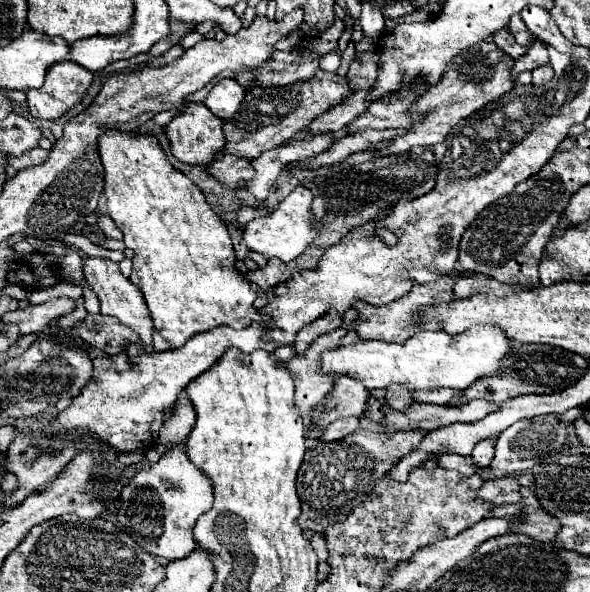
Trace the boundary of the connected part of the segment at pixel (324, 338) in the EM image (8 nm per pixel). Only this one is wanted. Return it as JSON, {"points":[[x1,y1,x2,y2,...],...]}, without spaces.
{"points":[[352,322,348,328,338,328,338,330,332,330,328,334,322,334,308,348,306,354,296,356,290,362,286,362,286,366,292,372,294,386,296,386,296,408,298,408,298,414,306,416,306,412,310,412,310,408,320,404,332,392,338,374,322,372,320,354,326,352,326,350,338,348,340,346,340,338,346,332,354,330,354,324,356,322]]}

